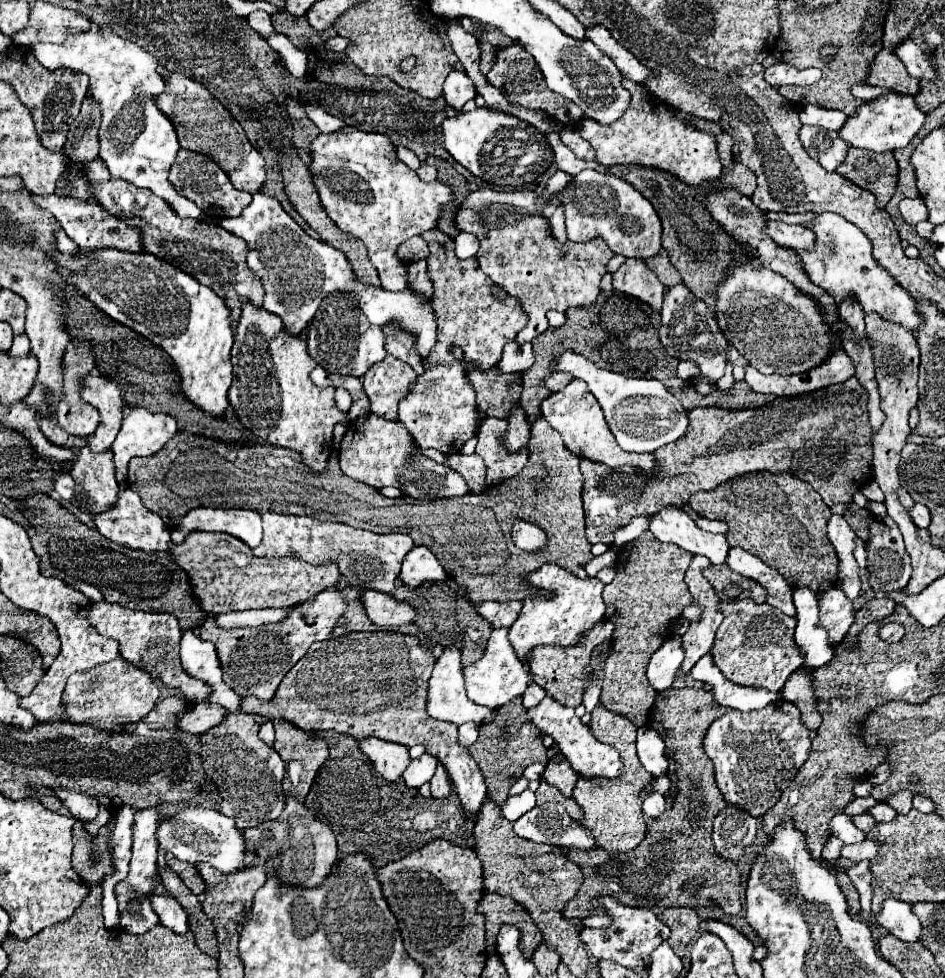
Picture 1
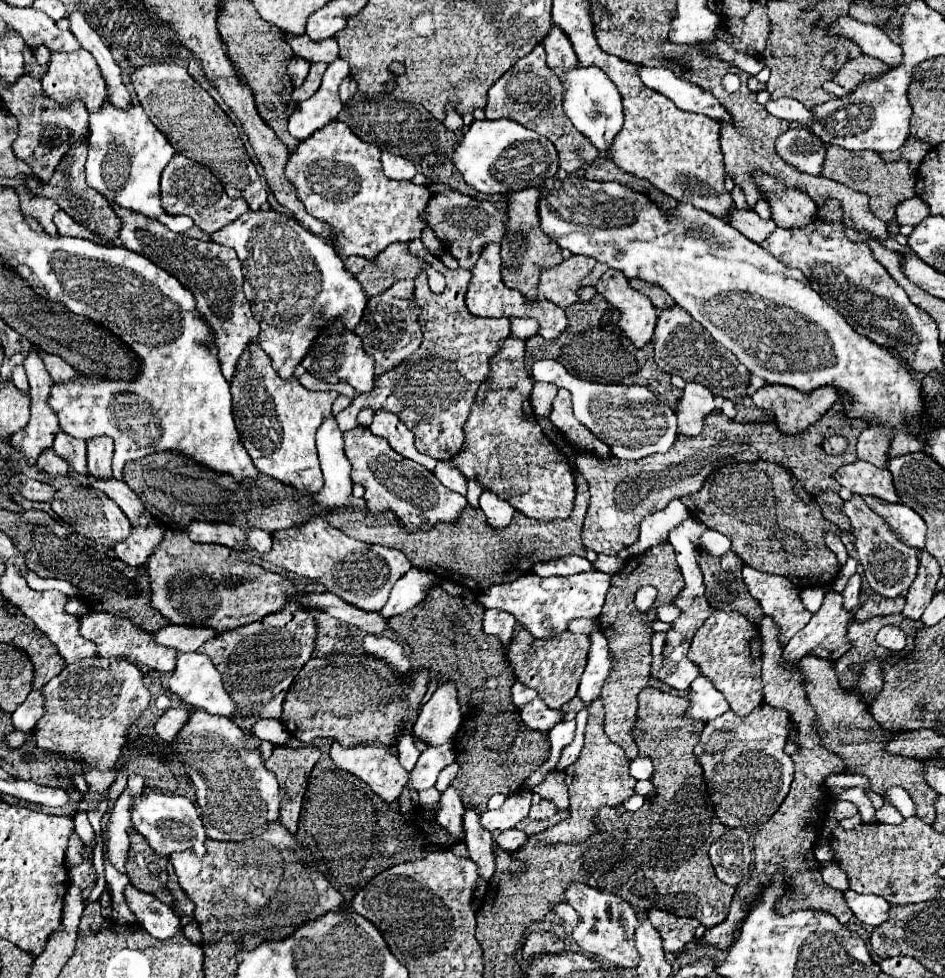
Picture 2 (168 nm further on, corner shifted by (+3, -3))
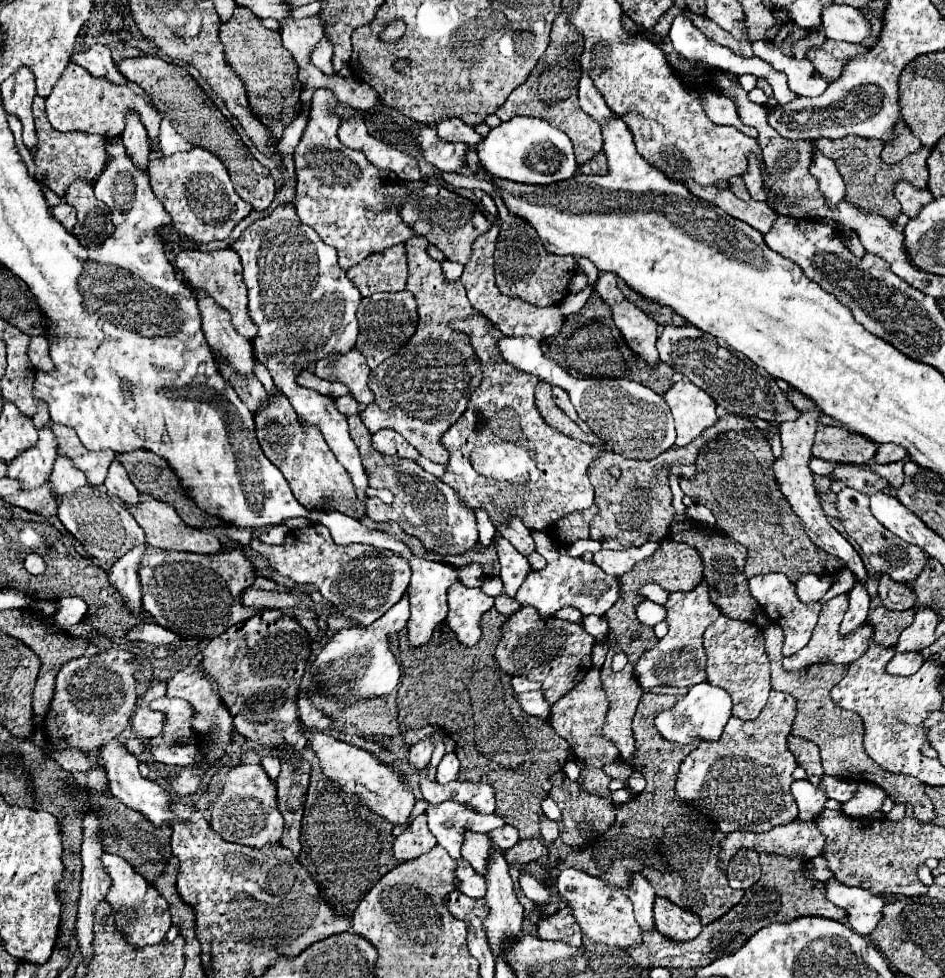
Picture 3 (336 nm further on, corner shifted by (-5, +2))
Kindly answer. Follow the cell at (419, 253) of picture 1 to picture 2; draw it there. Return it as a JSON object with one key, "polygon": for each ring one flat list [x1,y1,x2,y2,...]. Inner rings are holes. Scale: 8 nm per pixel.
{"polygon":[[404,242,391,243,387,249,383,249,383,251,375,257,375,261,367,261,367,259,363,259,363,257,355,257,355,255,353,255,353,257,347,257,347,259,343,261,343,265,345,265,345,269,363,285,363,291,365,291,367,297,375,297,375,295,383,293,387,287,391,287,391,285,393,285,395,281,399,281,399,279,415,279,417,273,422,270,428,274,429,287,433,293,442,293,446,286,443,275,435,269,432,269,427,263,419,261,417,257,411,257,411,253,407,253,407,244]]}

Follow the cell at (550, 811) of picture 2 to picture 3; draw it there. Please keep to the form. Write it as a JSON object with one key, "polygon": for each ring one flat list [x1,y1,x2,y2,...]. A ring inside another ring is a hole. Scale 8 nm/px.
{"polygon":[[541,814,539,826,541,826,541,834,543,834,545,842,555,842,559,838,559,822,549,820,545,814]]}

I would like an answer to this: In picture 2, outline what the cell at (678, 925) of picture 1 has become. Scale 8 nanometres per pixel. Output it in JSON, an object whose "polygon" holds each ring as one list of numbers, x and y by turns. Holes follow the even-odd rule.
{"polygon":[[659,909,647,911,647,917,649,917,651,925,659,931,661,941,663,941,663,949,667,953,683,951,685,945,695,939,695,931,701,925,695,919,677,917,677,915,671,915,667,911,659,911]]}

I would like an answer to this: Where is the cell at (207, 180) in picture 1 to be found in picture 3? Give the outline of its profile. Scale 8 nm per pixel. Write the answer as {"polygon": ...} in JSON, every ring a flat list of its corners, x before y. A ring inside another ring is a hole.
{"polygon":[[191,148,169,158,151,160,149,178,155,196,173,218,171,226,195,242,227,240,233,226,251,212,251,204,241,200,233,190,223,164,203,148]]}

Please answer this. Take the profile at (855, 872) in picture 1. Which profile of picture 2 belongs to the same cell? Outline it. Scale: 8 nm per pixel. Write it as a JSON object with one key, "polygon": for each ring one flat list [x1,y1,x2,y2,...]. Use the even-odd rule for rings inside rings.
{"polygon":[[833,863,823,865,821,875,823,875,823,881,825,881,829,887,839,889,839,891,849,889,849,885,847,885,847,875,845,875,837,865,833,865]]}

